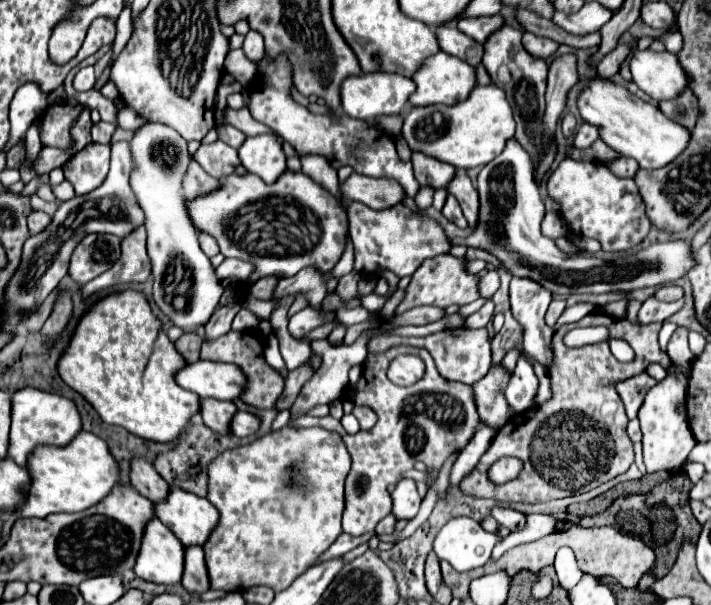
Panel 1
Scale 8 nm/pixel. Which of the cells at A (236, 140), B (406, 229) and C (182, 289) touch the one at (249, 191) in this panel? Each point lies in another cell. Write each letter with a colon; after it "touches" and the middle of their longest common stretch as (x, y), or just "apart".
A: apart
B: touches (348, 222)
C: touches (189, 217)

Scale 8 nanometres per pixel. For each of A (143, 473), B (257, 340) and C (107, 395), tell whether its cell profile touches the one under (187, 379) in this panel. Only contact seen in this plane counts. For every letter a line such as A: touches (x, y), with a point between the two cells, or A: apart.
A: apart
B: touches (229, 363)
C: touches (181, 386)

